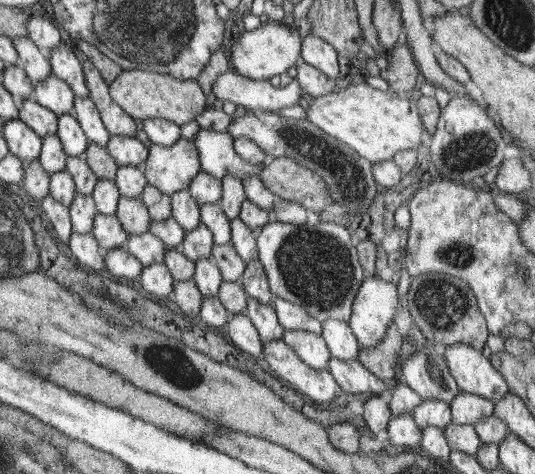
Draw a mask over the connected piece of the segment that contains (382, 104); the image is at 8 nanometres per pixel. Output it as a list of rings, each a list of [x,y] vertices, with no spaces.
[[[349,85],[336,93],[316,97],[305,110],[304,120],[346,143],[373,164],[392,160],[399,150],[416,150],[425,133],[417,104],[412,99],[393,90],[374,89],[370,85]]]

